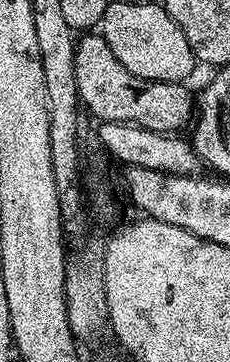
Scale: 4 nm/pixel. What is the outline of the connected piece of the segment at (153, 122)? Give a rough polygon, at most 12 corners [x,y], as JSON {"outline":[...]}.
{"outline":[[100,33],[77,39],[75,81],[102,123],[177,133],[184,82],[127,73]]}

